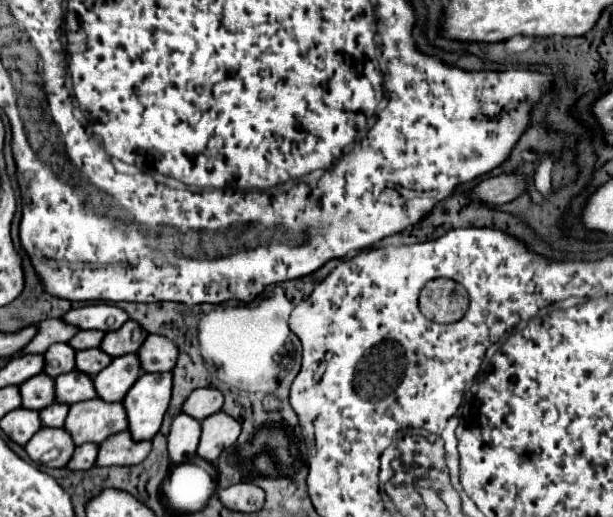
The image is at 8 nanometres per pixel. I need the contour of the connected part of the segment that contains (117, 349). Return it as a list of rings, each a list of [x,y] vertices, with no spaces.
[[[129,319],[121,329],[105,333],[105,339],[101,341],[101,349],[107,351],[107,355],[111,355],[111,357],[135,353],[143,345],[147,335],[149,333],[143,331],[143,327],[139,327],[139,323]]]

